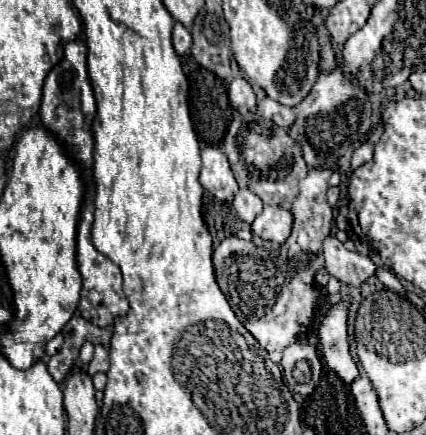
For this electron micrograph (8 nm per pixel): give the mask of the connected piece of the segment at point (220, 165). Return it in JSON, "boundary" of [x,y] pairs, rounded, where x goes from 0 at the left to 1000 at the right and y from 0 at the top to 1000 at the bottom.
{"boundary":[[[486,336],[472,345],[472,368],[477,368],[472,400],[467,400],[472,428],[491,437],[509,460],[542,464],[561,428],[538,386],[533,359],[519,349],[519,340]]]}

